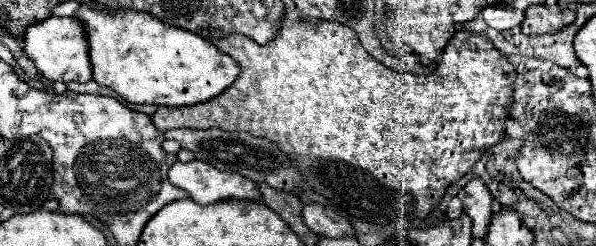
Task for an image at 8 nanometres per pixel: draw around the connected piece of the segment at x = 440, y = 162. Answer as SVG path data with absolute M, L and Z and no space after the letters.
M287 17L281 19L281 29L277 33L277 37L273 41L269 41L267 45L257 45L253 39L245 37L243 33L231 33L227 37L213 37L211 43L231 55L239 67L241 73L239 77L233 81L233 85L229 89L225 89L219 97L213 97L207 103L197 103L191 107L157 107L155 115L153 115L153 123L157 125L157 129L179 129L179 127L191 127L191 129L225 129L225 131L245 131L251 133L255 137L263 137L269 139L271 143L275 143L277 147L283 149L283 153L287 153L287 159L293 161L299 169L299 173L305 177L305 183L319 195L327 197L331 203L341 205L341 209L353 217L365 219L369 223L379 223L379 225L387 225L387 223L397 223L403 219L423 219L427 217L427 213L437 205L439 197L443 195L443 191L455 183L461 175L465 175L475 161L481 157L481 149L487 149L491 145L495 145L503 135L505 135L505 119L507 117L507 105L509 101L513 101L513 65L501 55L499 49L493 47L493 43L477 33L467 33L467 31L457 31L449 43L445 45L443 53L441 53L441 61L437 63L435 71L429 77L423 75L415 75L415 73L399 73L393 69L387 69L383 63L375 61L359 43L357 35L345 27L343 23L337 21L323 21L323 19L299 19L299 21L289 21Z

